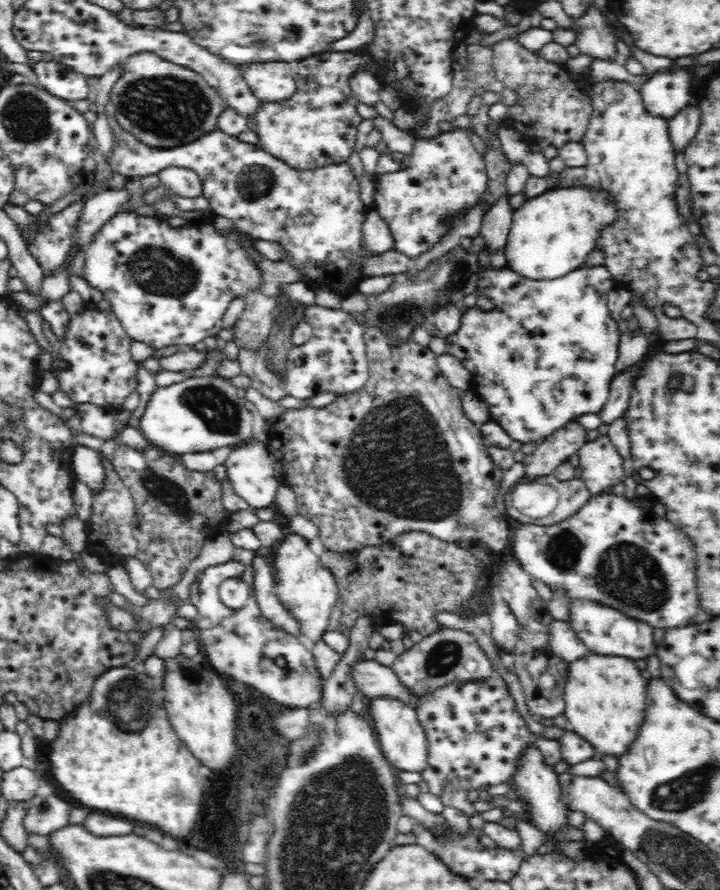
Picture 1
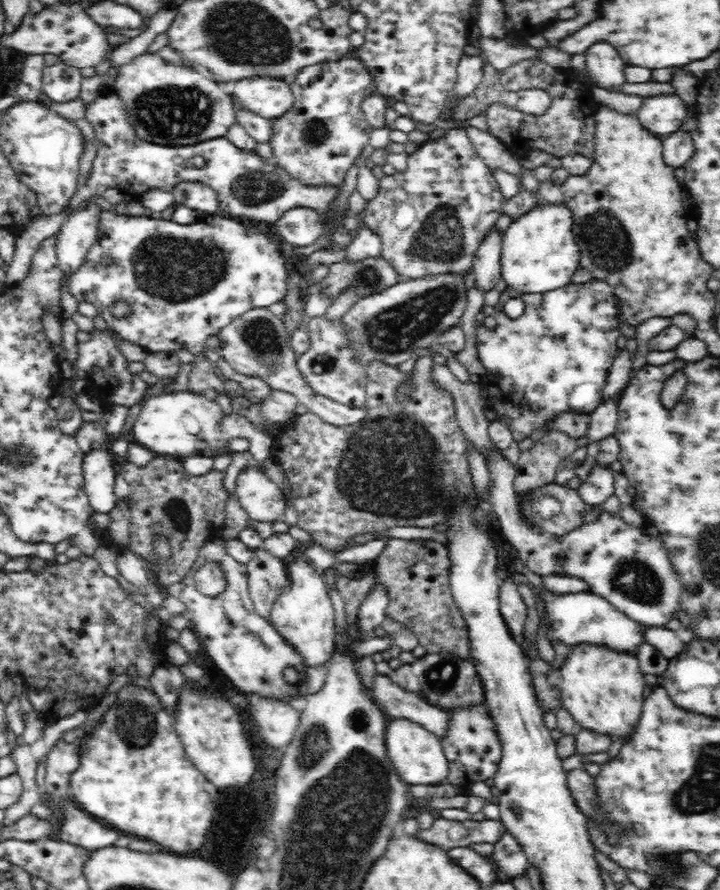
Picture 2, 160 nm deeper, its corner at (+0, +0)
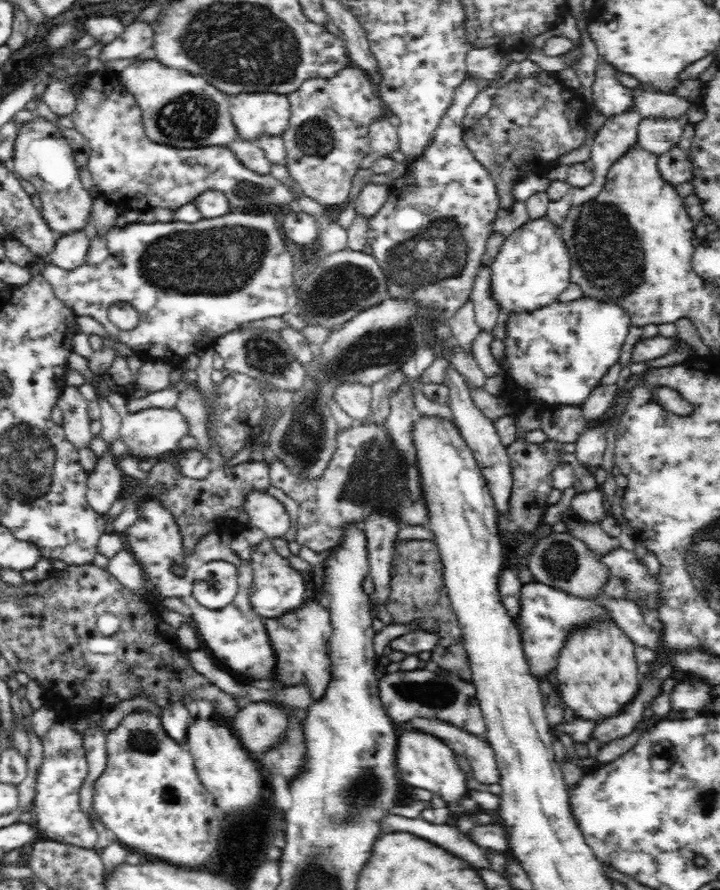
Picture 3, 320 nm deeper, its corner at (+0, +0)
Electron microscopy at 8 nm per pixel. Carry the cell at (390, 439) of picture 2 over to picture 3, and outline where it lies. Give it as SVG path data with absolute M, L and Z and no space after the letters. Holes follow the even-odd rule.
M381 422L380 424L373 423L366 426L354 424L352 428L344 428L344 430L339 429L339 431L336 431L336 434L333 436L333 441L336 443L334 454L332 454L330 462L328 462L328 465L326 465L326 468L321 472L320 476L308 477L306 475L300 475L299 473L292 472L290 471L290 467L286 465L286 462L283 462L282 460L278 460L278 462L269 466L269 479L271 485L278 487L290 496L292 500L295 500L298 503L298 530L296 530L295 540L299 544L307 546L319 555L324 552L329 552L340 545L340 542L344 539L347 529L352 529L353 527L359 528L359 530L362 529L364 522L368 521L373 514L376 514L376 512L379 512L379 514L390 514L390 517L392 517L396 523L400 523L401 527L428 526L428 520L431 518L431 514L428 513L428 503L426 503L426 497L424 497L424 485L422 485L422 475L420 475L420 467L418 467L419 460L417 460L417 450L414 449L414 444L412 452L406 452L406 454L403 454L401 450L397 450L397 445L395 444L394 439L392 439L392 435L390 435L386 422Z

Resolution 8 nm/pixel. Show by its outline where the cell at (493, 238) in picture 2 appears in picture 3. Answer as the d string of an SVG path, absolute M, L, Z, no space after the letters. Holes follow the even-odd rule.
M482 264L476 271L469 298L474 303L476 322L481 329L491 331L497 324L499 306L492 293L492 267Z

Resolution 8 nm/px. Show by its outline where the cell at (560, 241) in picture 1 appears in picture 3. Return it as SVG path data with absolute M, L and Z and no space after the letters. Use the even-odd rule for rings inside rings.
M546 215L528 219L505 239L492 262L492 293L505 314L531 311L556 300L570 282L571 256L561 226Z

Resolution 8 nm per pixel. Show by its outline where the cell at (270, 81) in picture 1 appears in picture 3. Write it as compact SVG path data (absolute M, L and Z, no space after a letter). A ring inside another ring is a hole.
M252 91L230 93L227 97L240 137L254 142L259 134L281 136L288 128L291 104L287 94Z

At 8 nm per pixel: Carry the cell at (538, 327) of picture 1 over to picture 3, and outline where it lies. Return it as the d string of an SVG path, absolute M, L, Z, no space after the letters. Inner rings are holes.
M582 295L570 302L556 299L546 306L531 311L514 311L507 316L504 326L504 356L496 358L497 366L510 376L512 384L518 384L524 390L530 404L546 402L546 408L556 404L570 407L584 405L590 394L601 384L604 374L618 363L620 350L631 326L628 313L619 304L592 295Z

